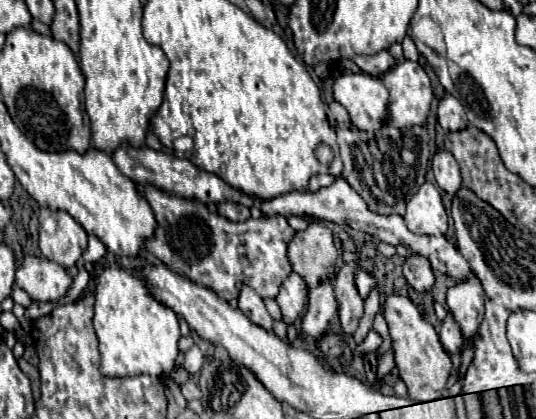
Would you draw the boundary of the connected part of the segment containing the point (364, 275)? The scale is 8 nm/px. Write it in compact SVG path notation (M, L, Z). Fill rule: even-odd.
M360 270L360 278L356 278L356 286L358 286L358 290L360 290L360 296L362 296L362 298L368 298L370 290L376 286L376 280L374 280L368 272Z

